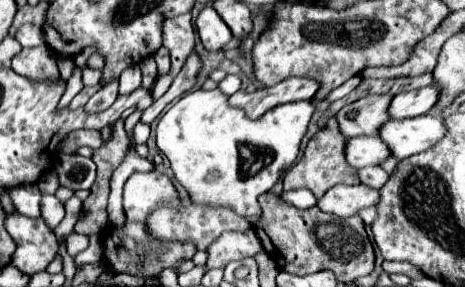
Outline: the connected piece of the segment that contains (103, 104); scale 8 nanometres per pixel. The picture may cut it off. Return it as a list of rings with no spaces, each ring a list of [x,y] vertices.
[[[110,82],[110,86],[100,88],[100,90],[88,100],[88,104],[84,106],[84,110],[86,110],[88,114],[100,114],[100,112],[108,110],[108,108],[114,104],[116,98],[118,98],[118,82]]]

